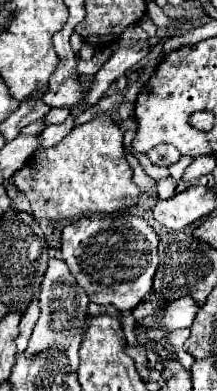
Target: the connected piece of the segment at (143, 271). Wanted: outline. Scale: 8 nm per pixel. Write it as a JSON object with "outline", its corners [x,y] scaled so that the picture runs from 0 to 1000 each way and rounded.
{"outline":[[[475,547],[438,558],[364,558],[364,568],[309,573],[290,583],[290,609],[281,609],[281,660],[309,670],[327,701],[355,711],[364,731],[401,747],[410,767],[438,777],[512,777],[548,798],[613,793],[687,747],[705,731],[705,706],[733,675],[724,660],[724,624],[733,624],[733,598],[714,583],[613,547]]]}

